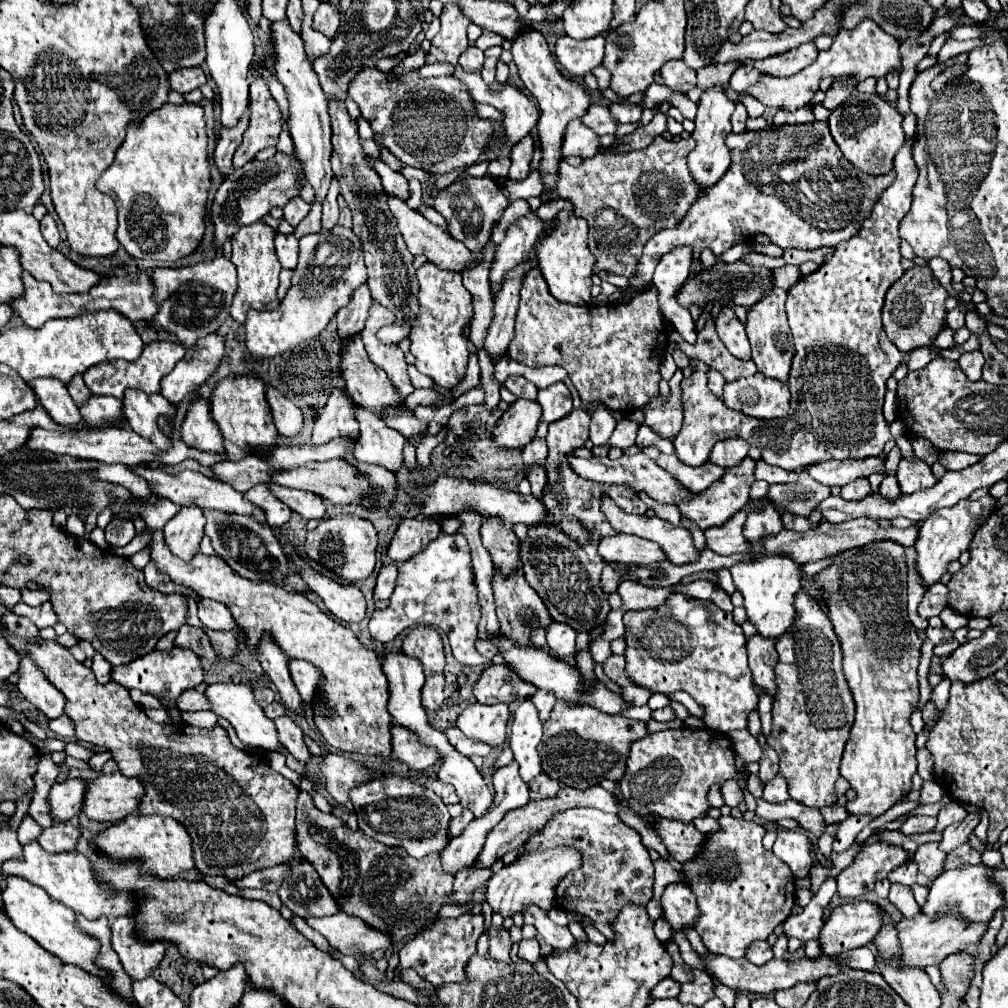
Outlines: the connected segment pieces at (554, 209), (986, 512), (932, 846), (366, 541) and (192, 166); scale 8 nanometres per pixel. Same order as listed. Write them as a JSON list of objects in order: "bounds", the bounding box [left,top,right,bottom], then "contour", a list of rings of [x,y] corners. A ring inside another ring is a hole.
[{"bounds":[534,198,572,222],"contour":[[[558,198],[550,202],[544,202],[538,210],[534,210],[534,214],[542,220],[542,222],[548,222],[552,220],[560,210],[572,210],[572,204],[566,199]]]},{"bounds":[914,494,994,588],"contour":[[[986,494],[976,502],[962,500],[952,508],[940,508],[940,510],[932,512],[928,516],[928,520],[924,520],[920,524],[914,550],[916,550],[916,572],[920,574],[924,588],[940,582],[940,576],[944,572],[948,572],[948,564],[958,560],[958,556],[964,550],[968,550],[972,536],[980,526],[980,520],[986,520],[986,516],[990,516],[992,506],[994,506],[994,498],[990,494]]]},{"bounds":[914,842,946,886],"contour":[[[926,842],[924,846],[920,846],[916,850],[914,860],[918,864],[918,882],[922,886],[932,882],[942,872],[944,858],[946,858],[946,854],[938,848],[936,842]]]},{"bounds":[306,514,376,580],"contour":[[[342,514],[336,518],[328,518],[318,528],[308,532],[306,540],[306,556],[324,564],[334,574],[346,580],[362,580],[368,578],[376,564],[376,528],[370,520],[358,518],[352,514]]]},{"bounds":[96,102,210,262],"contour":[[[194,102],[184,104],[162,104],[150,110],[140,120],[132,120],[126,130],[126,138],[116,150],[114,162],[102,172],[96,186],[104,194],[112,196],[118,210],[116,236],[122,248],[134,258],[148,258],[158,262],[174,262],[194,252],[204,236],[204,212],[210,188],[208,168],[208,136],[204,130],[204,108]]]}]

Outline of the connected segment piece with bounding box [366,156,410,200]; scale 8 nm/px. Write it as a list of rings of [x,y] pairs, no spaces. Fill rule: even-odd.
[[[366,156],[366,164],[368,164],[374,172],[378,172],[378,176],[380,176],[380,180],[382,180],[382,186],[384,186],[384,192],[396,194],[396,196],[402,198],[402,200],[406,200],[406,198],[410,196],[406,178],[404,178],[400,172],[392,170],[388,164],[384,164],[382,158]]]

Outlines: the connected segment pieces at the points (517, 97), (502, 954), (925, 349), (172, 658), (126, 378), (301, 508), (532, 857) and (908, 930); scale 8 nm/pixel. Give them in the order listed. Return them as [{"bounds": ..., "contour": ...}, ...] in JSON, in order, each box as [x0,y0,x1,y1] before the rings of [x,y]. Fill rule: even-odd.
[{"bounds":[454,66,538,146],"contour":[[[456,66],[454,70],[454,78],[458,78],[466,88],[468,92],[472,94],[472,98],[476,102],[486,102],[486,104],[492,104],[494,108],[498,108],[502,112],[502,128],[504,128],[504,144],[506,146],[514,146],[518,144],[524,136],[530,134],[530,130],[536,126],[538,122],[538,108],[534,106],[532,100],[528,100],[514,84],[500,84],[500,82],[492,82],[492,84],[486,84],[482,78],[480,78],[480,72],[474,72],[474,74],[468,74],[464,72],[460,66]]]},{"bounds":[490,928,512,964],"contour":[[[490,928],[490,956],[498,962],[512,964],[510,960],[510,940],[504,928]]]},{"bounds":[906,346,942,370],"contour":[[[920,346],[920,348],[914,348],[914,350],[906,352],[906,356],[908,356],[908,368],[910,368],[910,370],[920,370],[920,368],[924,368],[930,360],[942,358],[942,350],[938,348],[938,350],[934,352],[932,346]]]},{"bounds":[112,646,202,700],"contour":[[[174,646],[172,650],[166,650],[166,652],[152,650],[124,666],[112,668],[112,680],[128,690],[138,688],[152,696],[164,696],[168,700],[176,700],[184,690],[190,690],[202,684],[202,666],[200,666],[200,658],[192,650]]]},{"bounds":[82,340,186,398],"contour":[[[156,340],[146,344],[142,356],[134,362],[124,362],[124,360],[110,360],[110,362],[100,362],[92,368],[88,368],[82,378],[86,382],[86,386],[90,388],[92,394],[96,396],[114,396],[114,398],[124,398],[124,392],[128,388],[138,388],[138,390],[146,390],[148,394],[160,392],[160,378],[164,378],[166,374],[172,372],[172,368],[184,358],[186,350],[184,346],[180,346],[180,342],[172,342],[172,340]]]},{"bounds":[268,482,326,520],"contour":[[[268,482],[270,492],[282,500],[284,504],[288,504],[294,512],[298,512],[300,516],[304,516],[306,520],[310,518],[320,518],[324,516],[326,508],[320,496],[312,494],[312,492],[304,492],[304,490],[294,490],[294,488],[286,488],[286,486],[276,486],[274,482]]]},{"bounds":[486,848,580,918],"contour":[[[562,848],[562,850],[536,850],[532,854],[524,854],[516,858],[514,864],[504,866],[498,874],[494,874],[488,880],[488,890],[486,890],[486,902],[490,904],[492,912],[498,912],[500,916],[508,918],[524,910],[528,904],[536,904],[542,910],[554,908],[554,888],[560,878],[572,870],[580,868],[580,854],[572,848]]]},{"bounds":[886,914,988,968],"contour":[[[918,914],[912,920],[902,918],[900,922],[896,922],[894,928],[898,932],[902,954],[888,958],[886,960],[888,966],[892,966],[892,968],[926,968],[930,964],[940,964],[948,954],[976,946],[980,942],[980,938],[984,936],[988,924],[984,924],[984,926],[976,926],[972,922],[968,924],[968,922],[964,922],[964,918],[956,918],[956,914],[946,914],[940,918],[924,918],[922,914]]]}]

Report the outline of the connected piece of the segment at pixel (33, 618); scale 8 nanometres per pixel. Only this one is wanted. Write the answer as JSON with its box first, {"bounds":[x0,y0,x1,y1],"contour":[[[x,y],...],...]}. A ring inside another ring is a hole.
{"bounds":[10,602,58,628],"contour":[[[18,602],[14,608],[10,608],[14,614],[18,616],[24,616],[28,618],[32,624],[36,624],[38,628],[46,628],[46,626],[54,626],[58,620],[56,620],[56,614],[52,610],[52,604],[50,602],[44,602],[36,608],[24,604],[24,602]]]}

